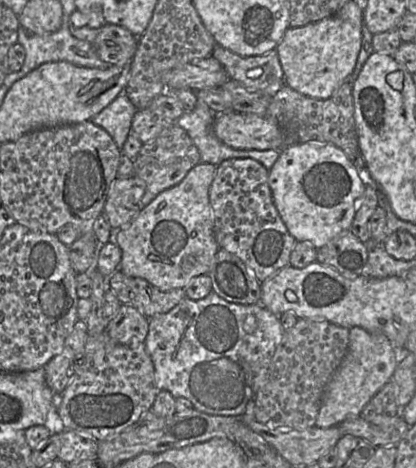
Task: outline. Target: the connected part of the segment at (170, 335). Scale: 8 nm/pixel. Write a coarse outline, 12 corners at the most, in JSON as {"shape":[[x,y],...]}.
{"shape":[[212,290],[149,318],[159,390],[243,416],[284,331]]}

